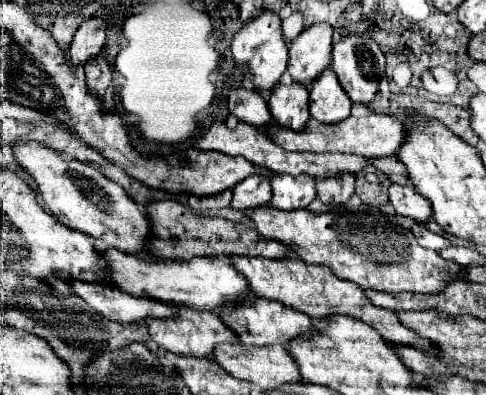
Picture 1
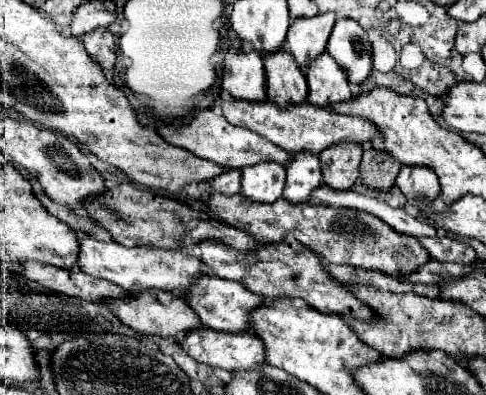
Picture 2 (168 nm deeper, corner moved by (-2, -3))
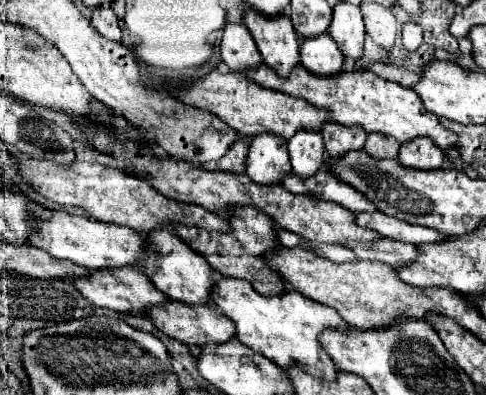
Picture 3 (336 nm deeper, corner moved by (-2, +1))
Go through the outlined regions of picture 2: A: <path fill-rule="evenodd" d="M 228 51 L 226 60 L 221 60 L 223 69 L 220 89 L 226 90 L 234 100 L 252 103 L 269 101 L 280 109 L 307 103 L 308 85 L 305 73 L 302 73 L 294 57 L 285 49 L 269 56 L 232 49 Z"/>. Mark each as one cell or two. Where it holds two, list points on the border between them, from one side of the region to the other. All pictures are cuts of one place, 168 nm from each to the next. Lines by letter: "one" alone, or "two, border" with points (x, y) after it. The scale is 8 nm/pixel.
A: two, border (263, 56), (265, 78), (267, 100)

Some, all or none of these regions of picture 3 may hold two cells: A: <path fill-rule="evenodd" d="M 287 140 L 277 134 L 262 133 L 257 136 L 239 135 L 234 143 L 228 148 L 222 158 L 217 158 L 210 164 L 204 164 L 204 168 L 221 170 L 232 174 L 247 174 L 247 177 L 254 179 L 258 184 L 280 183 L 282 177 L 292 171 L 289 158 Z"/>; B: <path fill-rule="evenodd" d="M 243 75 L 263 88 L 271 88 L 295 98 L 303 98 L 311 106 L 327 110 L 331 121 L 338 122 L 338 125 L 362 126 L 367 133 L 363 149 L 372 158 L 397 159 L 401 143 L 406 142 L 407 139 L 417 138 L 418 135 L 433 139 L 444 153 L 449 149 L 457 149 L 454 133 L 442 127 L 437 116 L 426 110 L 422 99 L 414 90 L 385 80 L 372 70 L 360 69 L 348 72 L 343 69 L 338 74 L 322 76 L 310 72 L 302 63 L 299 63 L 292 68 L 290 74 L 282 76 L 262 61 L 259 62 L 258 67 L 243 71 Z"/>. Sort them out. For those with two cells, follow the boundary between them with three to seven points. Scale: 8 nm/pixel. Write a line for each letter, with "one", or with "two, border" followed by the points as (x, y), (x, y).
A: two, border (253, 137), (249, 143), (245, 160), (245, 172)
B: two, border (367, 133), (373, 131), (385, 133), (401, 142)

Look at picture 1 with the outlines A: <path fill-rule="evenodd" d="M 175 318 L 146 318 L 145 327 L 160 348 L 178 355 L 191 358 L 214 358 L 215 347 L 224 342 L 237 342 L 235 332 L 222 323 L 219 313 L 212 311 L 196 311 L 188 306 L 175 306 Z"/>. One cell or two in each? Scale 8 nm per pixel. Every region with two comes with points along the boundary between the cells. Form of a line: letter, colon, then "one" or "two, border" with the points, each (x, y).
A: one

